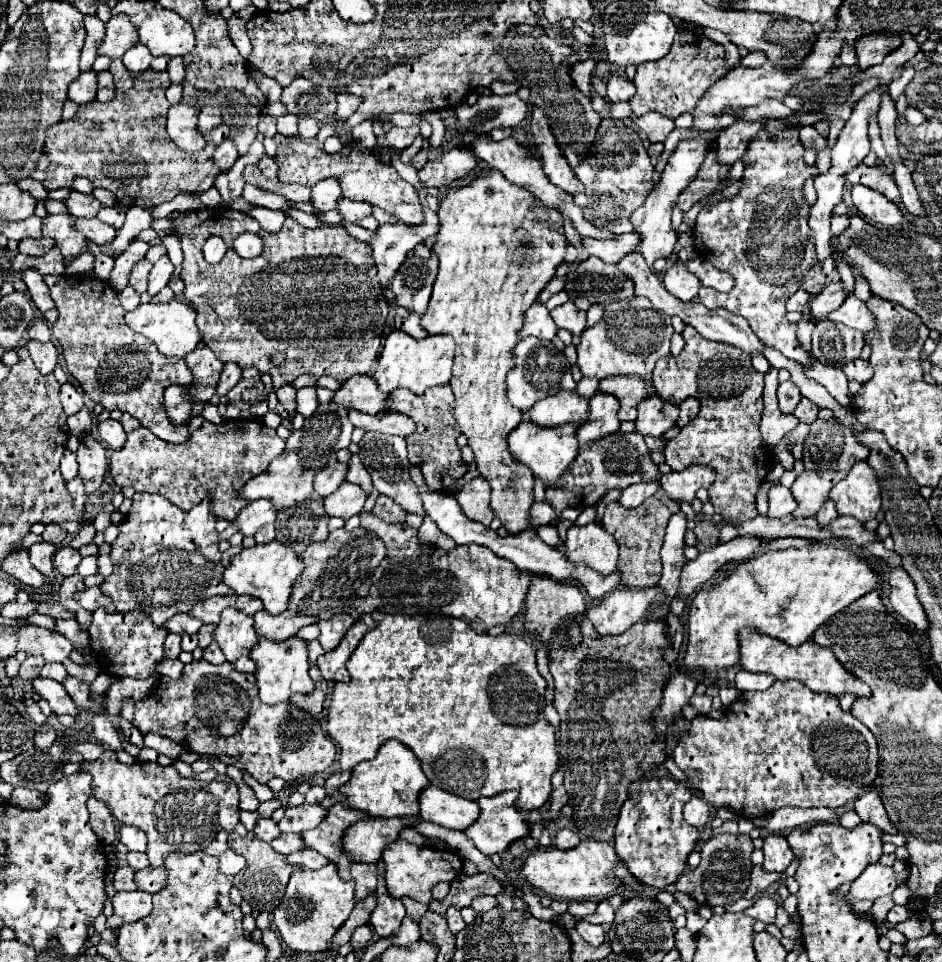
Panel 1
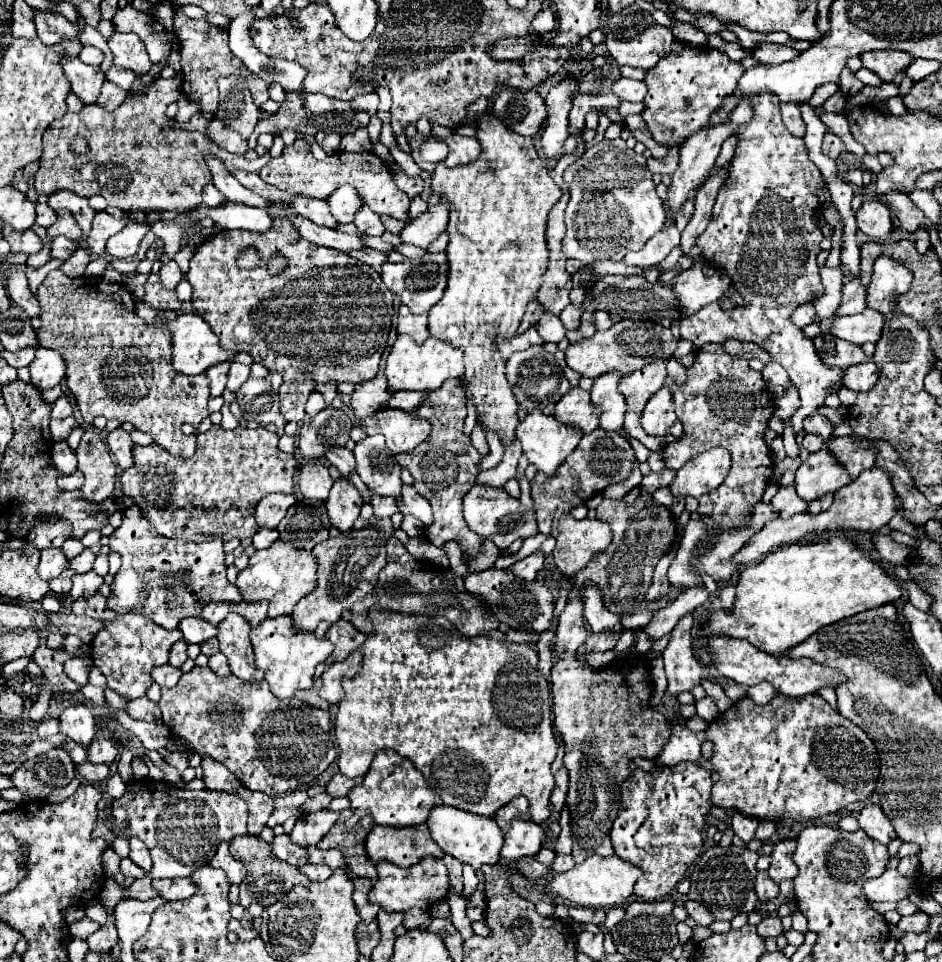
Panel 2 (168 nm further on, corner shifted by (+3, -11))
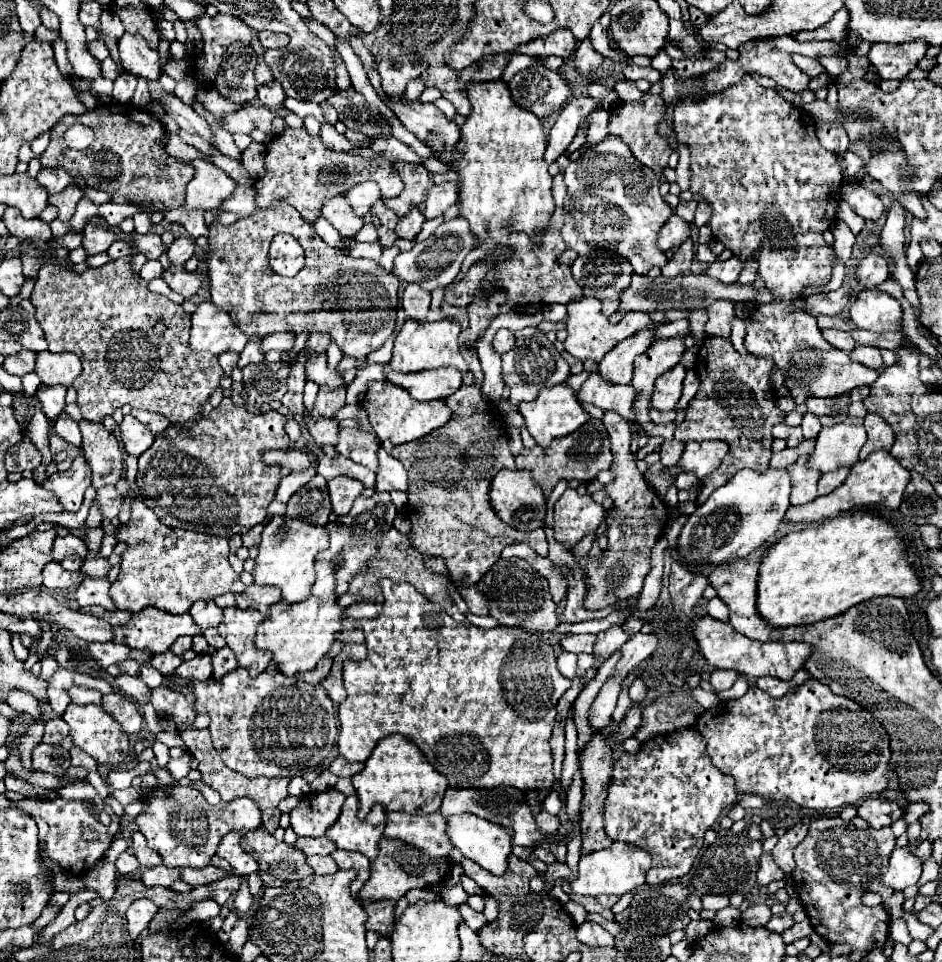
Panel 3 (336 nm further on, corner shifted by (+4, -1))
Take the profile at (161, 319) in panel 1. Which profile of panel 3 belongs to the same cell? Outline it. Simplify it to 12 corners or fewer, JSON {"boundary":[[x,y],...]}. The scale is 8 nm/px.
{"boundary":[[212,303],[190,315],[188,345],[240,353],[250,337]]}

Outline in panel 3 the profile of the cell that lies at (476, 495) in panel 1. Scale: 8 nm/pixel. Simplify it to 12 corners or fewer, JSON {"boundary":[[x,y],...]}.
{"boundary":[[500,469],[490,505],[510,527],[544,525],[546,497],[530,473]]}

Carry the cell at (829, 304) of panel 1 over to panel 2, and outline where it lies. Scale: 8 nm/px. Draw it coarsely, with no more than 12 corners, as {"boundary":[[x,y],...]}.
{"boundary":[[851,279],[843,287],[839,315],[861,313],[865,305],[865,287],[861,279]]}

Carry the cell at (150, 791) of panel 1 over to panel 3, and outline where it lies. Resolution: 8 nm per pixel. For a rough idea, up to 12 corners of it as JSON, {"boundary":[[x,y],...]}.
{"boundary":[[156,787],[134,821],[166,867],[206,867],[260,827],[250,797]]}

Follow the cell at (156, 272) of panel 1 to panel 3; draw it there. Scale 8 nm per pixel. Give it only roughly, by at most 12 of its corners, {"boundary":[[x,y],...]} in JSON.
{"boundary":[[178,237],[168,249],[174,267],[194,255],[194,241]]}

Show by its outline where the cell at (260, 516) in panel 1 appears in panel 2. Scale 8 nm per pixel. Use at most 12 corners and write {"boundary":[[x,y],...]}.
{"boundary":[[267,495],[255,511],[259,527],[277,527],[287,509],[291,495]]}

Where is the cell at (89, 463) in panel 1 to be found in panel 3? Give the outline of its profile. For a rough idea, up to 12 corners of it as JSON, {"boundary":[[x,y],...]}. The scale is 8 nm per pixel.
{"boundary":[[80,423],[92,485],[116,485],[124,453],[102,423]]}

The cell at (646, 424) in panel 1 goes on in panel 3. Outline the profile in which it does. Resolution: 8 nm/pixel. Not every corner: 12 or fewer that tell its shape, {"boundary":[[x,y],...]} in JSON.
{"boundary":[[684,365],[654,383],[652,409],[674,411],[682,395]]}

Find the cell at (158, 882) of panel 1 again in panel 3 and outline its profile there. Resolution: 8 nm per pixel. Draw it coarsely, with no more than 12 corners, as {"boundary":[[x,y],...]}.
{"boundary":[[214,865],[182,867],[180,879],[190,887],[208,885],[226,877]]}

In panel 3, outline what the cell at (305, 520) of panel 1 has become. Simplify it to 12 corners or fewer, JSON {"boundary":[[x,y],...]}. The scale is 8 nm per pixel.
{"boundary":[[314,475],[292,495],[286,515],[326,525],[332,513],[326,479]]}

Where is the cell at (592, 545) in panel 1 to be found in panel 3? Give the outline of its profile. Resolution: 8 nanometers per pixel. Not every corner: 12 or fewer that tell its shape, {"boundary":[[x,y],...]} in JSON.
{"boundary":[[574,489],[554,505],[556,541],[596,533],[604,507]]}

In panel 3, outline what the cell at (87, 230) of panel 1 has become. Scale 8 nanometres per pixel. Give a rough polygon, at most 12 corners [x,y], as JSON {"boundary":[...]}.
{"boundary":[[132,231],[130,241],[148,259],[158,259],[166,251],[154,233]]}

